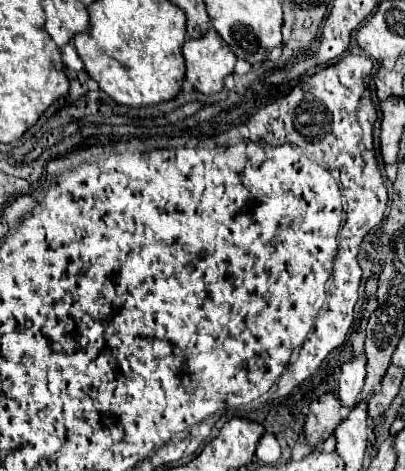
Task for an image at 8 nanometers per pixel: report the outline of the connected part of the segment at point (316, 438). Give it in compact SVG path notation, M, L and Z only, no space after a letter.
M324 394L320 400L314 400L304 422L304 436L308 446L316 450L334 434L340 422L340 400L334 394Z

